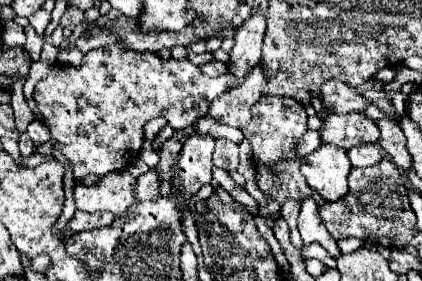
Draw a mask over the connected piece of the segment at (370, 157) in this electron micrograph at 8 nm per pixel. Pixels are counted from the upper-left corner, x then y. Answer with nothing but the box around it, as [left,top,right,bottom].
[348,144,382,166]

